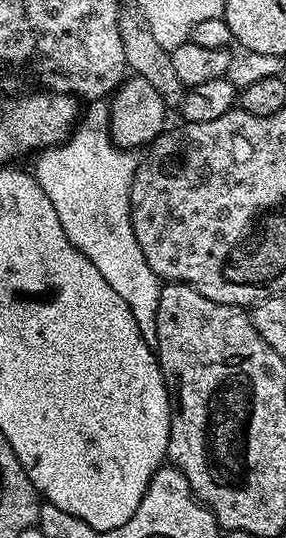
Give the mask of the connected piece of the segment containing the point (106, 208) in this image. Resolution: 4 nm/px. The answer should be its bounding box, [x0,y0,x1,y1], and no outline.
[35,103,163,343]

